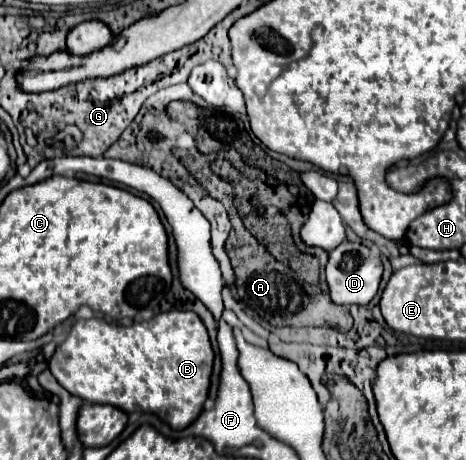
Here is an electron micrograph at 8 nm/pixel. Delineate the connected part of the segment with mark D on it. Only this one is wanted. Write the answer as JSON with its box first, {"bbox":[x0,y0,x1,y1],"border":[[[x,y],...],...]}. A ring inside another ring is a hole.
{"bbox":[326,241,382,305],"border":[[[344,241],[336,249],[330,251],[326,265],[326,281],[328,289],[332,291],[332,301],[340,305],[368,305],[370,299],[376,295],[380,279],[382,279],[382,261],[380,257],[374,257],[368,247],[360,243],[348,243]]]}

